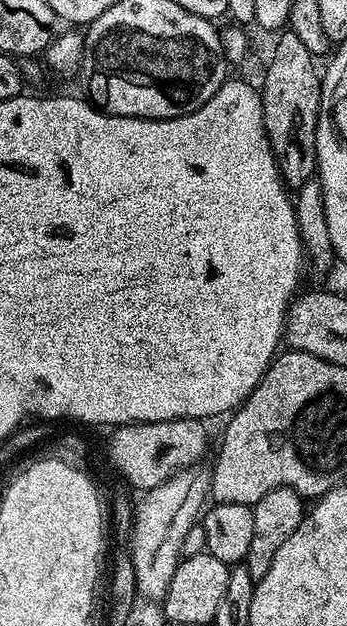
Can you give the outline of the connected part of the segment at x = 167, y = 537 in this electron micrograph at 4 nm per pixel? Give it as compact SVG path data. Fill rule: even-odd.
M197 465L182 470L137 499L133 529L128 539L128 557L135 569L135 588L139 599L147 598L158 604L166 597L168 584L172 584L172 576L176 576L176 568L183 559L184 536L188 528L199 521L208 502L211 471L202 469L201 465Z

